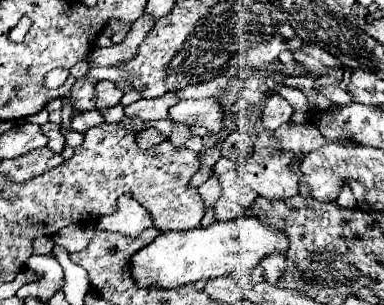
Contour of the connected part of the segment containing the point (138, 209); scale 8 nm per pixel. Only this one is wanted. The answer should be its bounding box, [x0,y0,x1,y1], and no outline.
[96,194,154,236]

